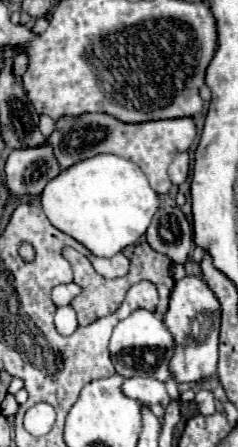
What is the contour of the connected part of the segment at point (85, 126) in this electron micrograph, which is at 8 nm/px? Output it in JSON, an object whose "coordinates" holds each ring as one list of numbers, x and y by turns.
{"coordinates":[[82,114,82,116,64,116,56,122,56,130,50,134,50,144,54,146,54,154,62,170,98,156,98,154,116,154,122,158,132,160,142,168,148,176,152,188,158,194,166,194,172,186,168,180,168,164,178,152,188,150,188,146,196,138,196,126,192,118,176,118,176,120,150,120,142,124,124,124,108,114]]}

